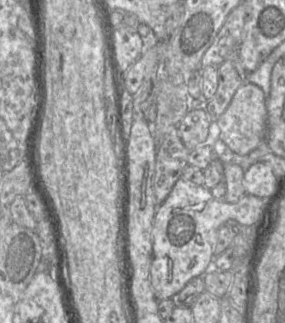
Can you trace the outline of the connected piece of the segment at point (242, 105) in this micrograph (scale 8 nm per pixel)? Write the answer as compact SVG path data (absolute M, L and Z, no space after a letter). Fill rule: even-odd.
M250 82L241 85L225 112L215 122L215 133L236 155L247 156L267 141L266 98L260 87Z

